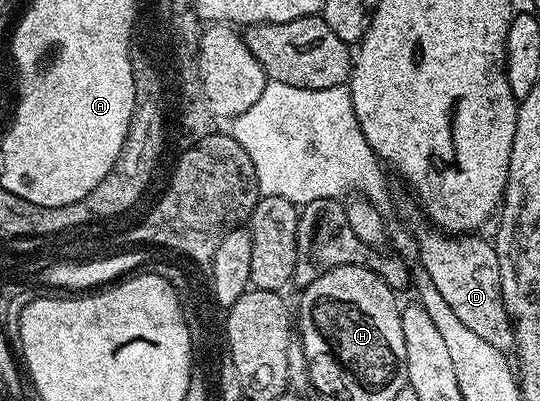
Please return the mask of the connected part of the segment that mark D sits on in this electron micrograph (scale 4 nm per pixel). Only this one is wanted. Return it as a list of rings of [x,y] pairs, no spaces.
[[[434,226],[418,229],[415,232],[415,241],[419,244],[418,261],[421,266],[433,278],[433,286],[440,291],[441,298],[453,306],[453,314],[473,330],[473,334],[485,338],[491,346],[497,346],[504,354],[510,353],[515,347],[515,327],[511,324],[511,319],[507,317],[505,302],[501,294],[501,266],[497,266],[497,254],[494,243],[490,239],[482,240],[479,234],[448,234]]]

